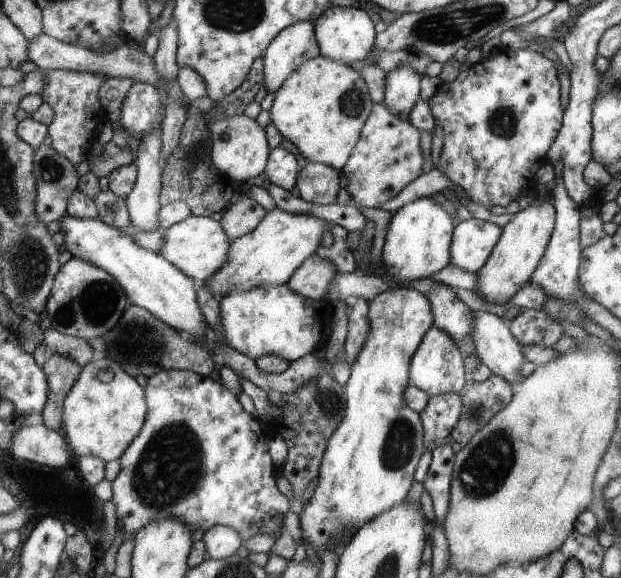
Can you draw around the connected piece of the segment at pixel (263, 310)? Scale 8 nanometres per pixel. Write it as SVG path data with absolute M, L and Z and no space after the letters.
M288 283L277 287L260 285L249 291L234 288L231 293L219 300L219 307L223 333L226 335L229 346L254 360L264 355L276 355L290 361L291 364L291 362L302 359L308 352L314 353L314 350L320 350L318 346L326 342L322 334L324 318L314 310L314 302L312 299L295 293Z

